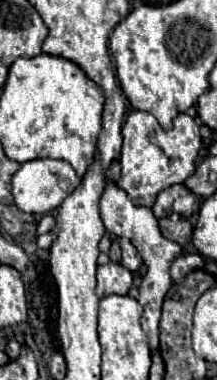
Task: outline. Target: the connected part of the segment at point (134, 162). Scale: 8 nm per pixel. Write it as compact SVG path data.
M133 111L123 123L123 147L121 147L121 177L119 187L125 189L135 205L153 207L157 195L173 183L185 183L195 171L195 159L201 147L199 125L193 117L181 113L173 121L173 129L163 131L159 121L145 111Z

